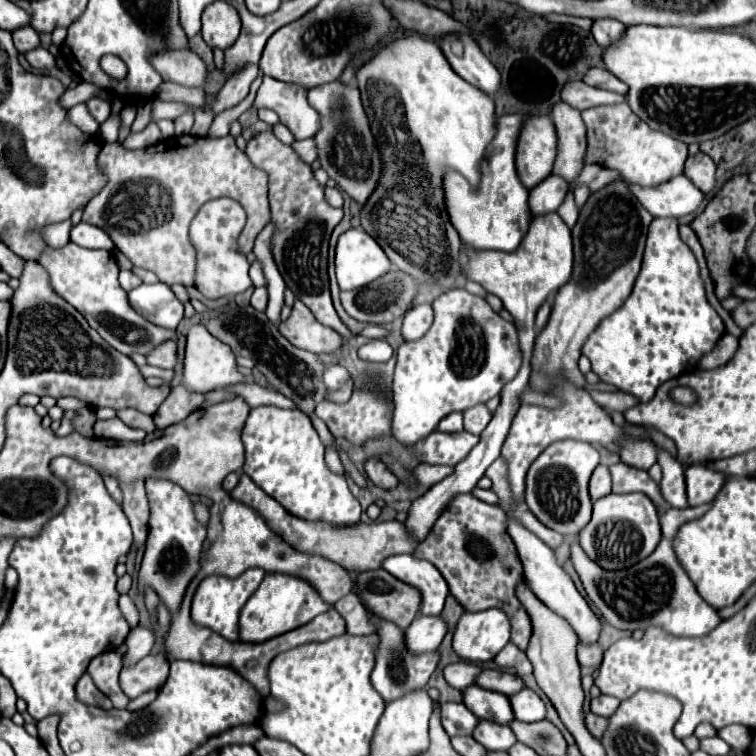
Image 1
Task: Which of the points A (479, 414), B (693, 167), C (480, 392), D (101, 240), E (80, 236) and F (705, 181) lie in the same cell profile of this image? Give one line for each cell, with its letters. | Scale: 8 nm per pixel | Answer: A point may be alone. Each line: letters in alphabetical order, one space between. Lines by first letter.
A
B F
C
D E

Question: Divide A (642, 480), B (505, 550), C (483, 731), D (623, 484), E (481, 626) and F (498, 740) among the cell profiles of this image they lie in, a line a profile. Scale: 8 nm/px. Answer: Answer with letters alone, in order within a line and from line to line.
A D
B
C F
E

